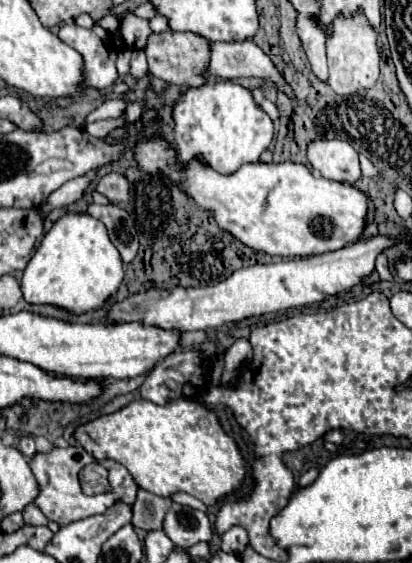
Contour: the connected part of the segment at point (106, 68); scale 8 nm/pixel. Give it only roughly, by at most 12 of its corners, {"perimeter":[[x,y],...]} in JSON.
{"perimeter":[[60,27],[58,37],[84,59],[82,87],[118,81],[106,29]]}

